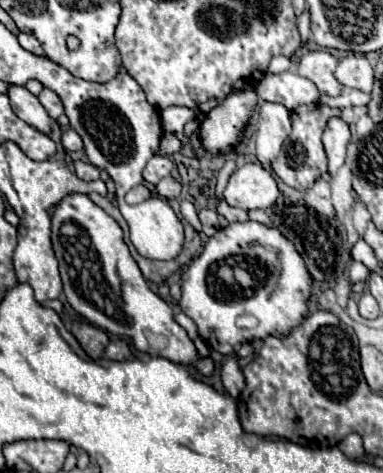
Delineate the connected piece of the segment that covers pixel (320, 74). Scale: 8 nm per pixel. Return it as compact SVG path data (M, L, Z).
M311 50L299 60L299 74L309 78L321 94L339 96L343 84L335 78L337 58L327 50Z

